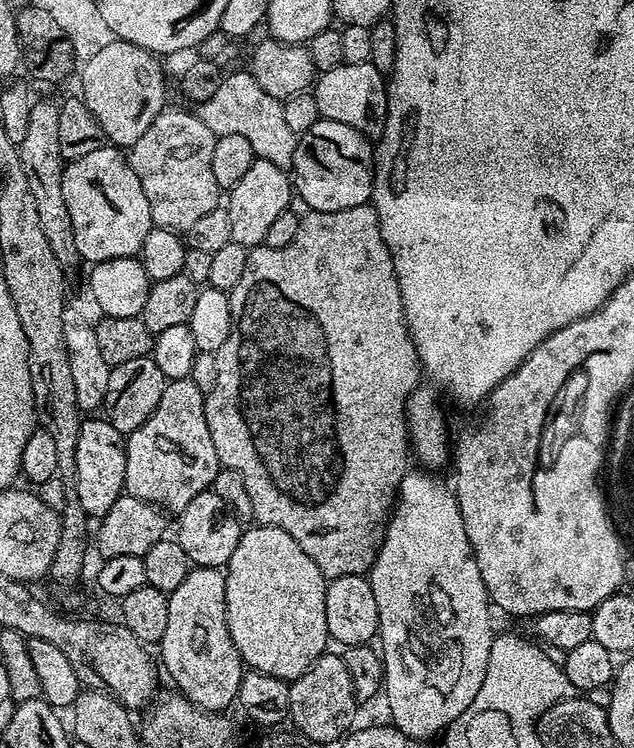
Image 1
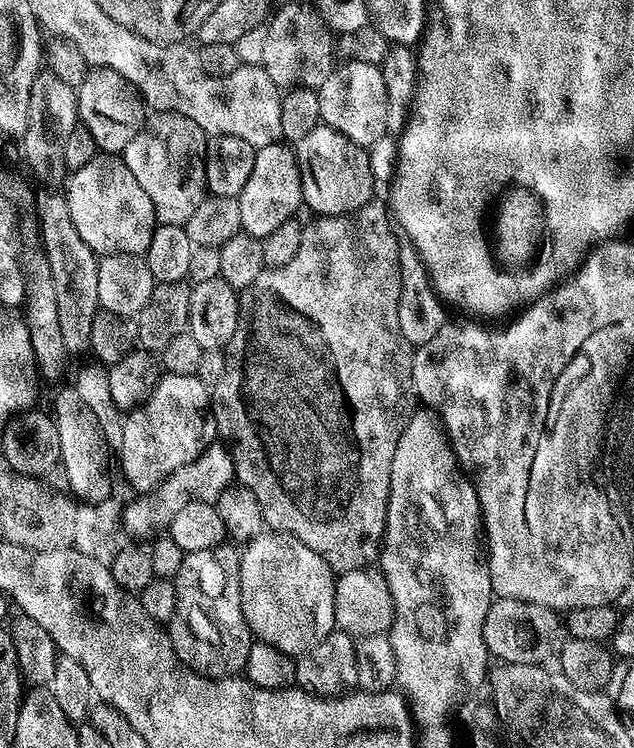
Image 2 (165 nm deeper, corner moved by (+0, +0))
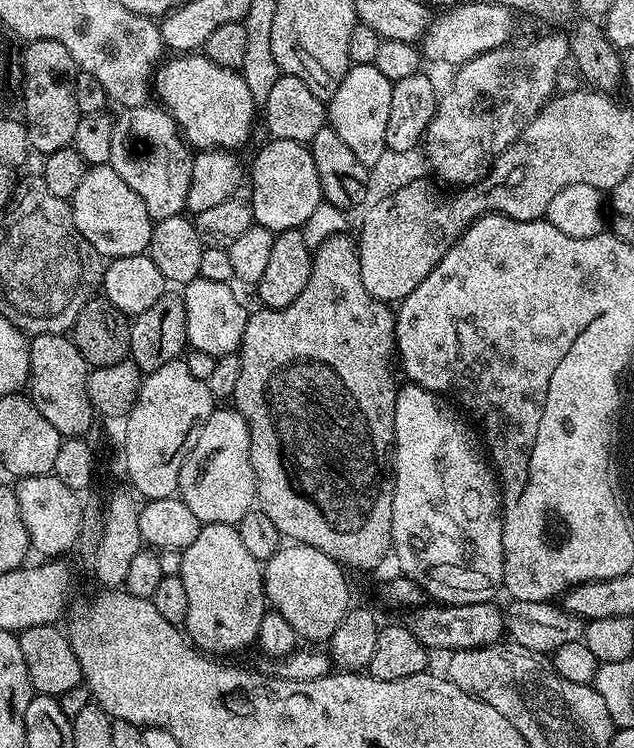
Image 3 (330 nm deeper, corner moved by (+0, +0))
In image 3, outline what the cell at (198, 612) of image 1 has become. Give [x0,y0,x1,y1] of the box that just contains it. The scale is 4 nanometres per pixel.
[180,525,266,658]

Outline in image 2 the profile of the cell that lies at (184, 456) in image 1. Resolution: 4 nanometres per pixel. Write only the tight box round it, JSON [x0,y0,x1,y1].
[118,375,210,493]

